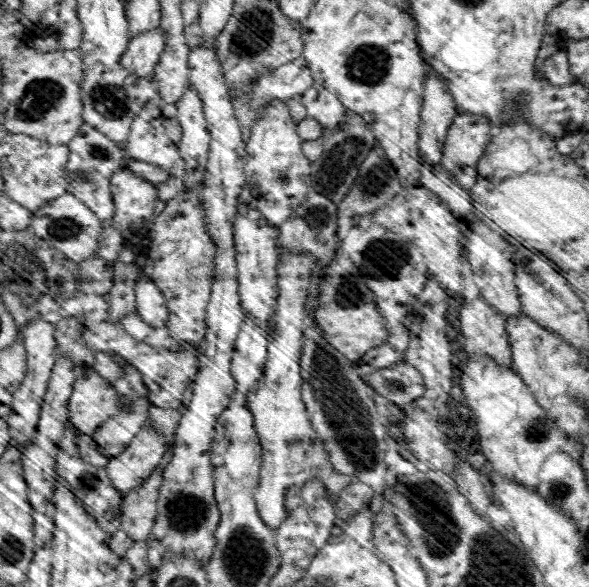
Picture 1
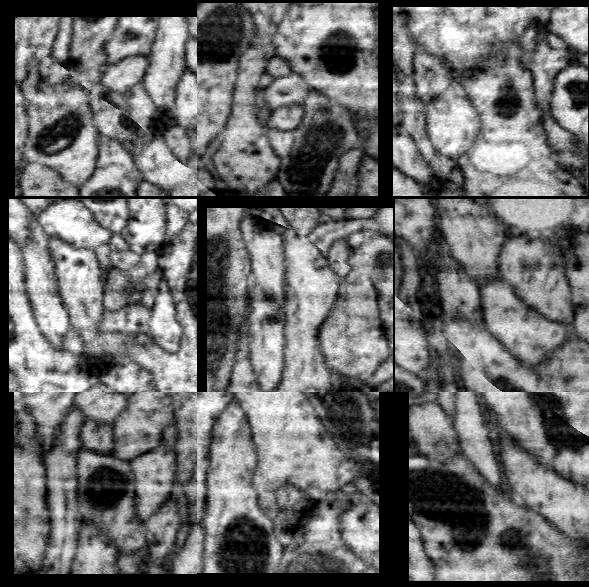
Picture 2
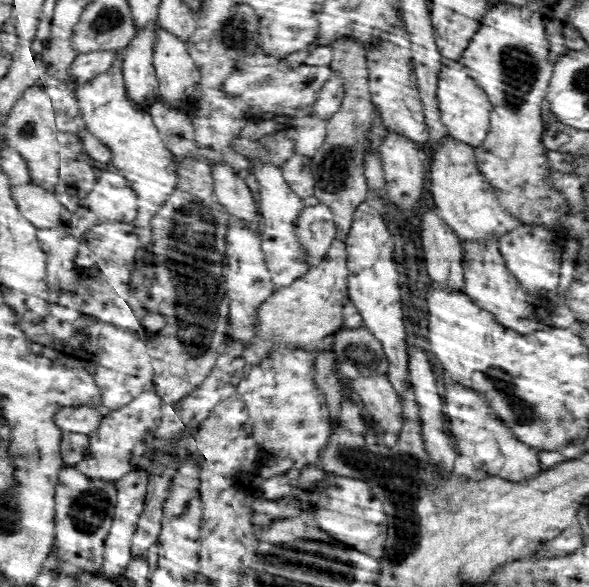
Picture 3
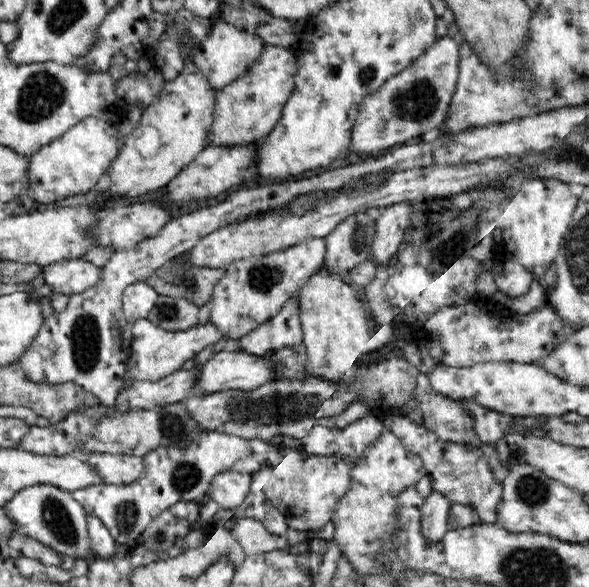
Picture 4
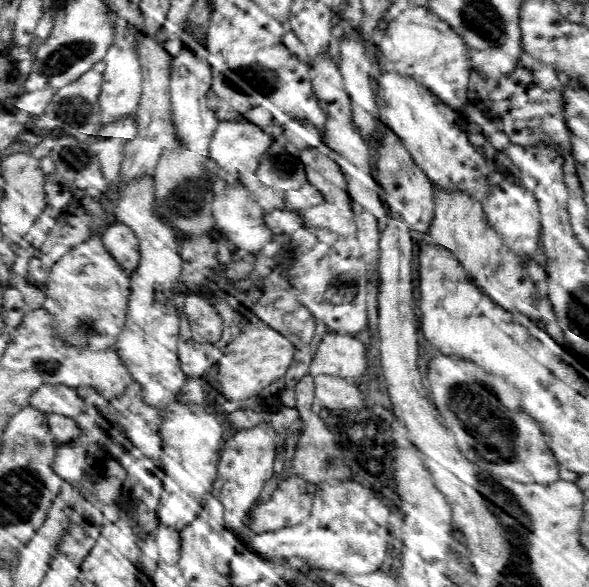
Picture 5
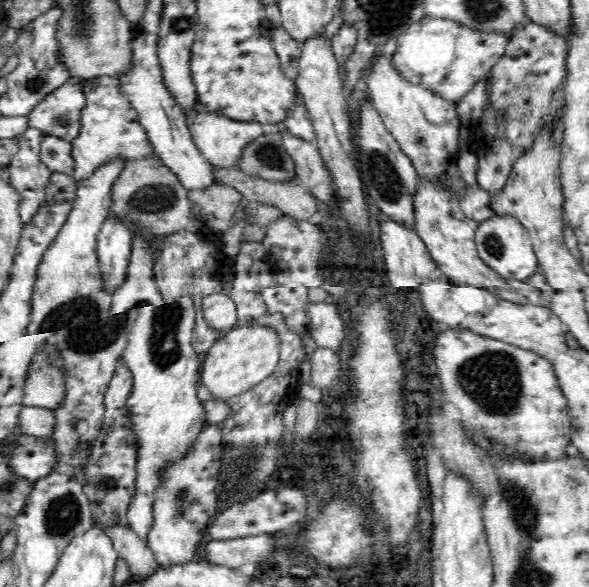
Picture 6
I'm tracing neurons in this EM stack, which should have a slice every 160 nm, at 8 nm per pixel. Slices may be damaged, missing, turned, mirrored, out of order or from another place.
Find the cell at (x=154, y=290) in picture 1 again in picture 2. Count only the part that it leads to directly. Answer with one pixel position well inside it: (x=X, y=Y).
(x=167, y=332)

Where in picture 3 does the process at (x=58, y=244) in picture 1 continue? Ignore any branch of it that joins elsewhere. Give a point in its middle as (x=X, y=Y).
(x=42, y=208)

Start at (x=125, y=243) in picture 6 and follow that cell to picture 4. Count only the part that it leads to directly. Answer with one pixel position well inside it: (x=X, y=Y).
(x=228, y=488)

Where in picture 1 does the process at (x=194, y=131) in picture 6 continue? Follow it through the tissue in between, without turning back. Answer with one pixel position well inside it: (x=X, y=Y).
(x=292, y=454)

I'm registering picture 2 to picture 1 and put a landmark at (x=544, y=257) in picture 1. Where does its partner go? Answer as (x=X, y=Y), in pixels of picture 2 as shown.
(x=534, y=251)

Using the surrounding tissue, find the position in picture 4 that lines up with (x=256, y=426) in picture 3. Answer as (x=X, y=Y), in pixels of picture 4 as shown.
(x=455, y=308)

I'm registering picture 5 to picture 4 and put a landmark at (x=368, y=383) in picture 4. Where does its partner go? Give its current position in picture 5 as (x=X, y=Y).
(x=207, y=362)

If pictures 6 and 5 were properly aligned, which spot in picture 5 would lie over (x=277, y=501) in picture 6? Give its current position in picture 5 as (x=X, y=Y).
(x=281, y=500)

